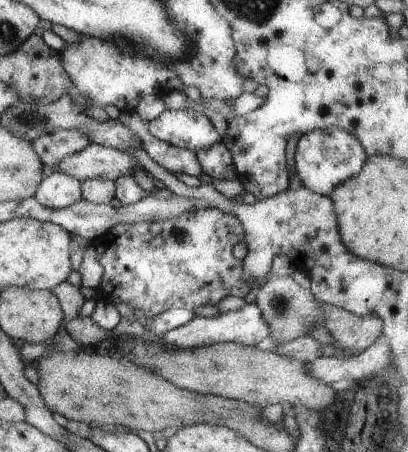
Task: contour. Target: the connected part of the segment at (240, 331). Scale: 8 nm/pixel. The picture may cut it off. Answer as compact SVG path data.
M251 298L247 299L244 307L227 312L219 312L213 317L195 316L185 325L178 326L161 336L164 346L179 349L193 349L210 346L216 343L235 342L243 346L255 346L265 337L269 337L271 328L264 318L261 308Z

